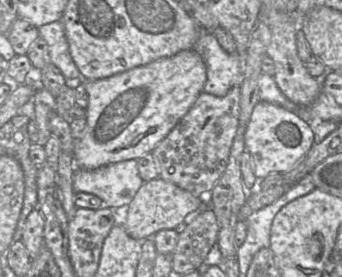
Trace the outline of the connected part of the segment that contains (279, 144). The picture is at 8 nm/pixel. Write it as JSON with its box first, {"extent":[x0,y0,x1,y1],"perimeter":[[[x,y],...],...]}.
{"extent":[244,101,314,180],"perimeter":[[[259,101],[244,133],[245,151],[252,160],[253,172],[261,180],[272,174],[290,171],[314,145],[312,125],[278,105]]]}

